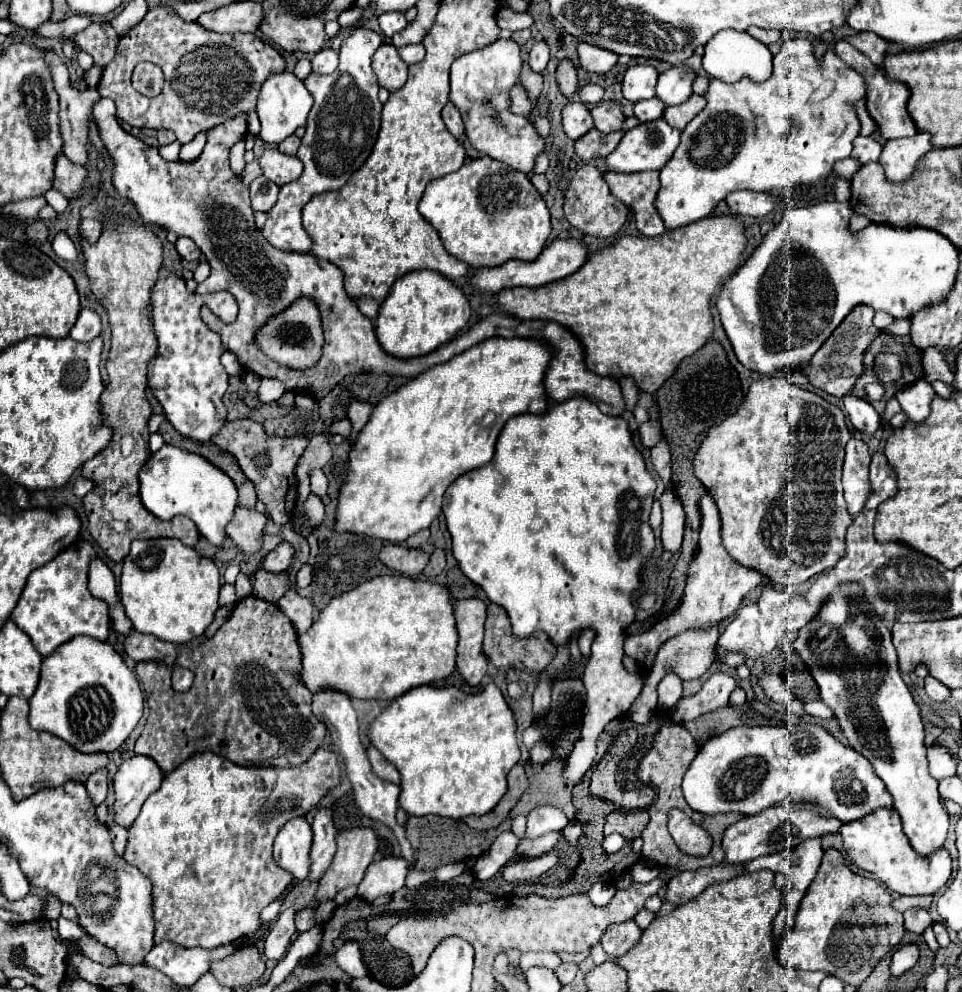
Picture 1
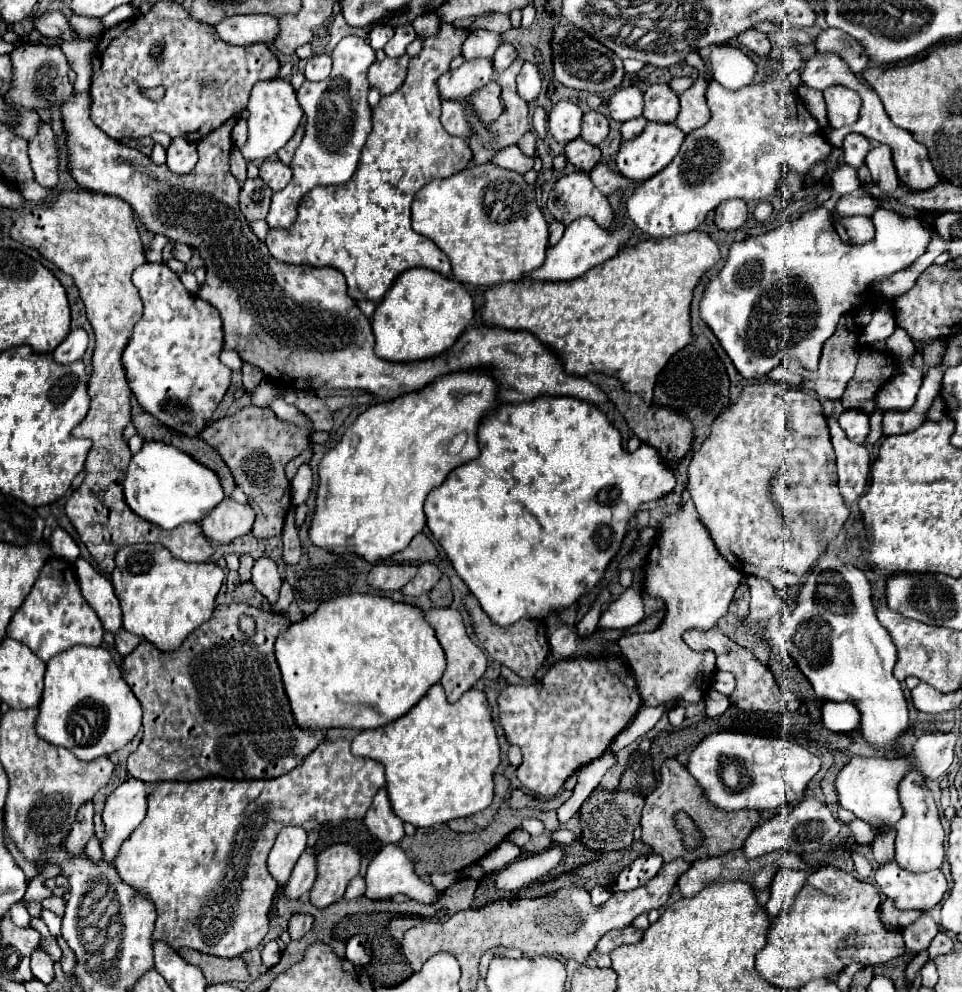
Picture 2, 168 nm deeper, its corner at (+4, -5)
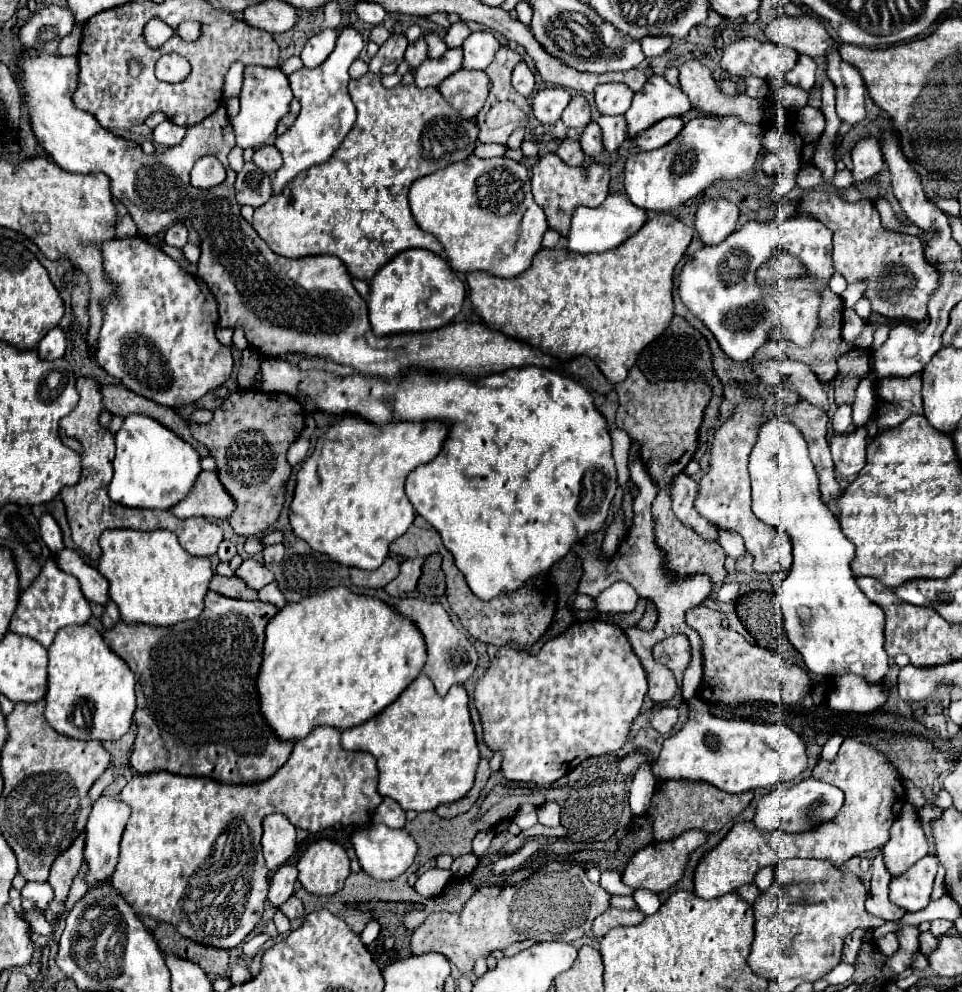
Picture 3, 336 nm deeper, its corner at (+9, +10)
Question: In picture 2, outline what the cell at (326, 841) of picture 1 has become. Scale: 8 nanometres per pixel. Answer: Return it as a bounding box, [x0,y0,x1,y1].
[283,848,317,900]

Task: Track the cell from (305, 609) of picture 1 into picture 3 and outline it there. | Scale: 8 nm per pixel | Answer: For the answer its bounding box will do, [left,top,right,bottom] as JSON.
[236,559,274,591]

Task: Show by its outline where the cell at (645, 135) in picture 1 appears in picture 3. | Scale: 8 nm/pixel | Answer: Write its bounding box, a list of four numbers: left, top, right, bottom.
[632,117,684,151]

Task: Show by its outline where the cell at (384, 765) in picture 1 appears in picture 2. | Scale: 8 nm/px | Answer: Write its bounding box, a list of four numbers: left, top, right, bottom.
[115,740,385,958]

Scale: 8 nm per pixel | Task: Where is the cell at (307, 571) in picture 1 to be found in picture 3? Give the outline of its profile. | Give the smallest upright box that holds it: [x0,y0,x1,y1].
[258,581,286,609]

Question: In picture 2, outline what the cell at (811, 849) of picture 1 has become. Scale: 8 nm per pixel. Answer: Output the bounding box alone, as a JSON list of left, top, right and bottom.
[765,870,811,918]

